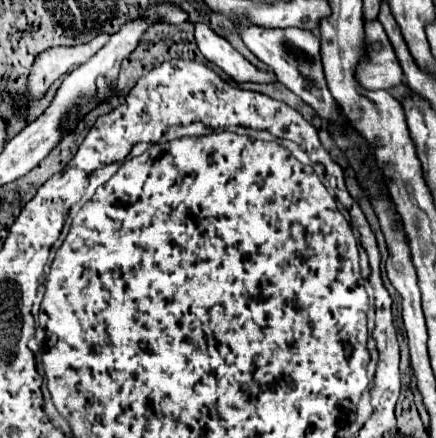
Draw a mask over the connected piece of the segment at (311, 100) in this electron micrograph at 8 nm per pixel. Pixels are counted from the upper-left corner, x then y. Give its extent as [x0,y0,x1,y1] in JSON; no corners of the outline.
[231,14,337,122]

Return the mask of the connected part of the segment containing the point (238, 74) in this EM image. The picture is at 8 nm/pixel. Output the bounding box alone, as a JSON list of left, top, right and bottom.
[195,24,273,82]

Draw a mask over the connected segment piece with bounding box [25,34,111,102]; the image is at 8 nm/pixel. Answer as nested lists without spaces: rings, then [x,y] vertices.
[[[99,34],[87,44],[53,46],[41,52],[33,62],[25,84],[25,96],[29,98],[29,102],[41,100],[55,80],[65,76],[69,70],[85,64],[99,48],[103,48],[109,42],[109,38],[111,34]]]

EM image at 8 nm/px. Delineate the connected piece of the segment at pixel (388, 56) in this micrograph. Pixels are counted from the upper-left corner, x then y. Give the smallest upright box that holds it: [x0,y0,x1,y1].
[357,20,405,90]

